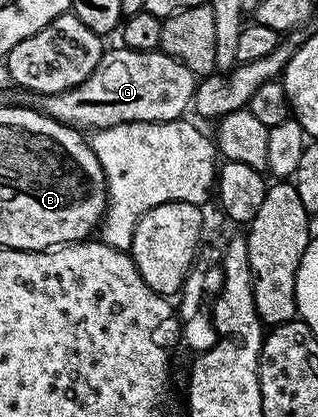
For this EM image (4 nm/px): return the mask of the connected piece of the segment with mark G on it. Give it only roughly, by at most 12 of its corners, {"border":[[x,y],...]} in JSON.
{"border":[[106,49],[83,84],[42,94],[89,132],[175,122],[195,76],[160,50]]}

